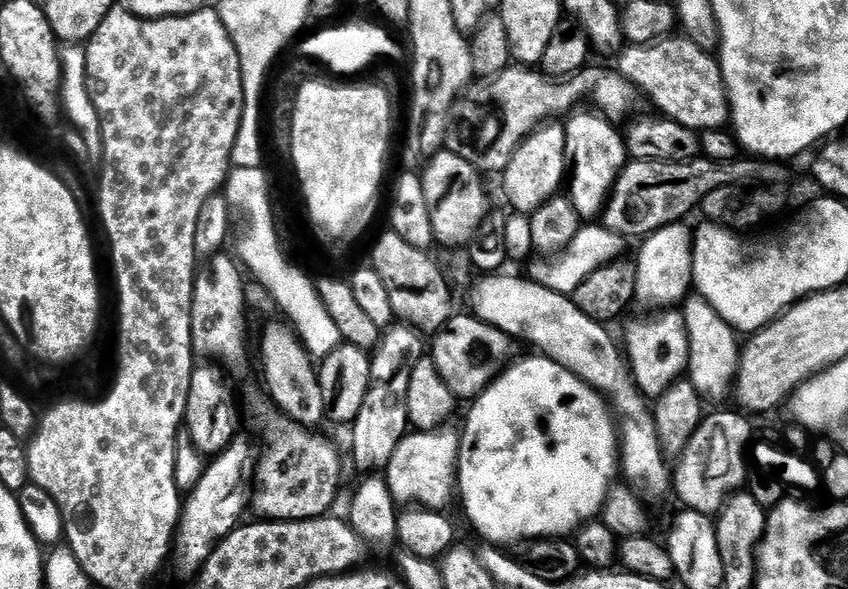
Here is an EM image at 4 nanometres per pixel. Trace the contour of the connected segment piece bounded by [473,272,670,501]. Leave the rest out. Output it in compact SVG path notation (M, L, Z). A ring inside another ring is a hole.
M494 272L485 275L474 290L475 313L487 320L495 328L500 328L510 338L523 338L533 344L537 353L550 360L555 360L566 370L570 370L582 382L595 388L610 405L615 419L618 421L618 464L622 469L623 479L634 489L637 496L648 500L660 500L670 492L670 464L666 459L664 447L660 445L656 418L649 401L640 393L640 387L632 376L625 353L621 345L607 332L601 321L587 316L572 300L571 295L556 293L547 289L526 276L510 276L505 272Z

